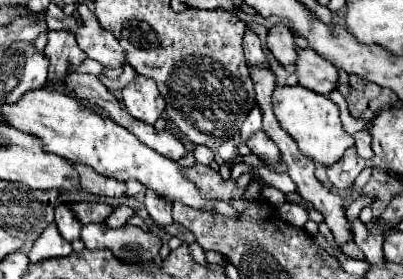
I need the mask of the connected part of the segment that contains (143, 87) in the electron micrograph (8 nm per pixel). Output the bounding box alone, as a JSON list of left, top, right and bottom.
[122,75,166,125]

